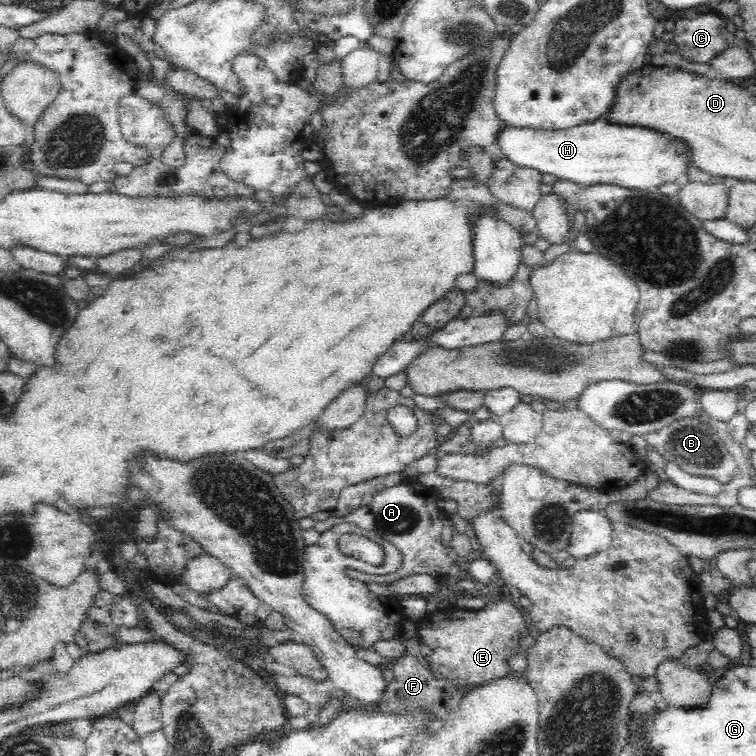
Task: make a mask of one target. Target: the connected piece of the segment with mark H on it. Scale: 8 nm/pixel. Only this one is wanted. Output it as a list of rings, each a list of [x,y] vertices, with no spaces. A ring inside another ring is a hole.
[[[596,119],[572,128],[530,128],[506,126],[496,134],[496,149],[501,156],[522,168],[535,168],[576,184],[617,184],[624,188],[646,190],[664,182],[678,180],[688,168],[688,153],[682,141],[650,128],[618,126]]]

